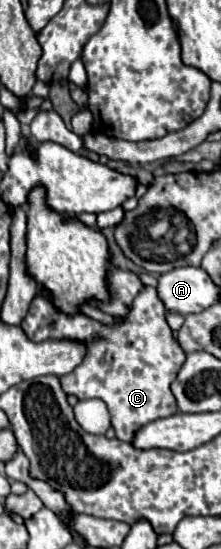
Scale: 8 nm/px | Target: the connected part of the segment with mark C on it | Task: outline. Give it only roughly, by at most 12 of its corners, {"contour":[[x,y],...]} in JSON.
{"contour":[[143,286],[117,324],[35,296],[33,342],[85,344],[65,394],[103,400],[117,438],[179,412],[187,356]]}

